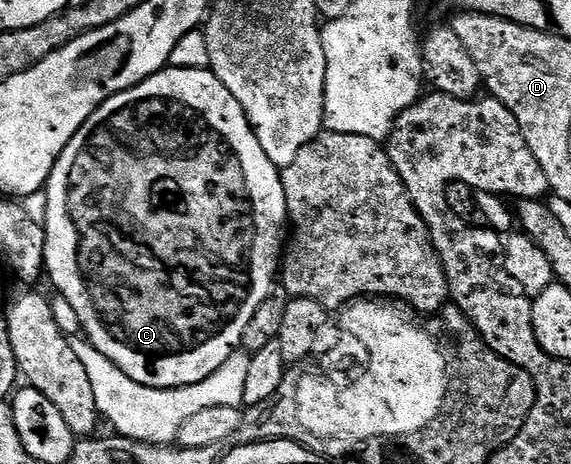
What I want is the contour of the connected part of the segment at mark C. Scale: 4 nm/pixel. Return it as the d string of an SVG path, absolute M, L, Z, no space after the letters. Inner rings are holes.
M165 67L150 79L146 79L134 88L122 91L110 99L106 99L106 103L99 105L90 115L90 119L86 119L86 123L82 123L82 127L76 132L74 139L70 139L70 143L54 163L52 174L48 176L46 186L49 202L46 206L46 219L43 226L46 277L52 280L53 287L57 289L55 292L64 297L66 303L70 303L71 307L74 307L74 312L81 321L83 336L87 341L99 353L106 355L106 359L110 359L110 363L114 363L114 367L118 367L127 377L134 379L134 383L142 383L146 387L154 387L155 389L177 389L194 383L202 383L207 377L214 375L214 371L218 371L218 367L222 367L222 363L226 363L226 359L230 359L232 353L240 349L240 340L246 322L253 317L254 311L258 311L258 303L262 303L262 299L266 299L266 295L270 295L273 285L277 284L278 270L282 265L282 246L286 241L286 226L289 224L286 191L282 191L280 174L281 170L277 169L274 163L270 163L266 151L262 151L262 143L258 143L258 139L252 130L252 124L246 119L238 99L234 99L234 95L230 95L230 91L226 91L226 87L215 77L211 68L173 69Z

